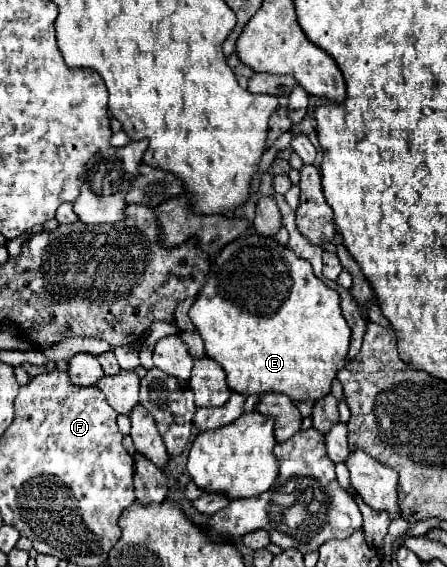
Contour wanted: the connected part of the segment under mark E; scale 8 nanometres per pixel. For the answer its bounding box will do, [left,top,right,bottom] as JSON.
[189,233,351,401]

